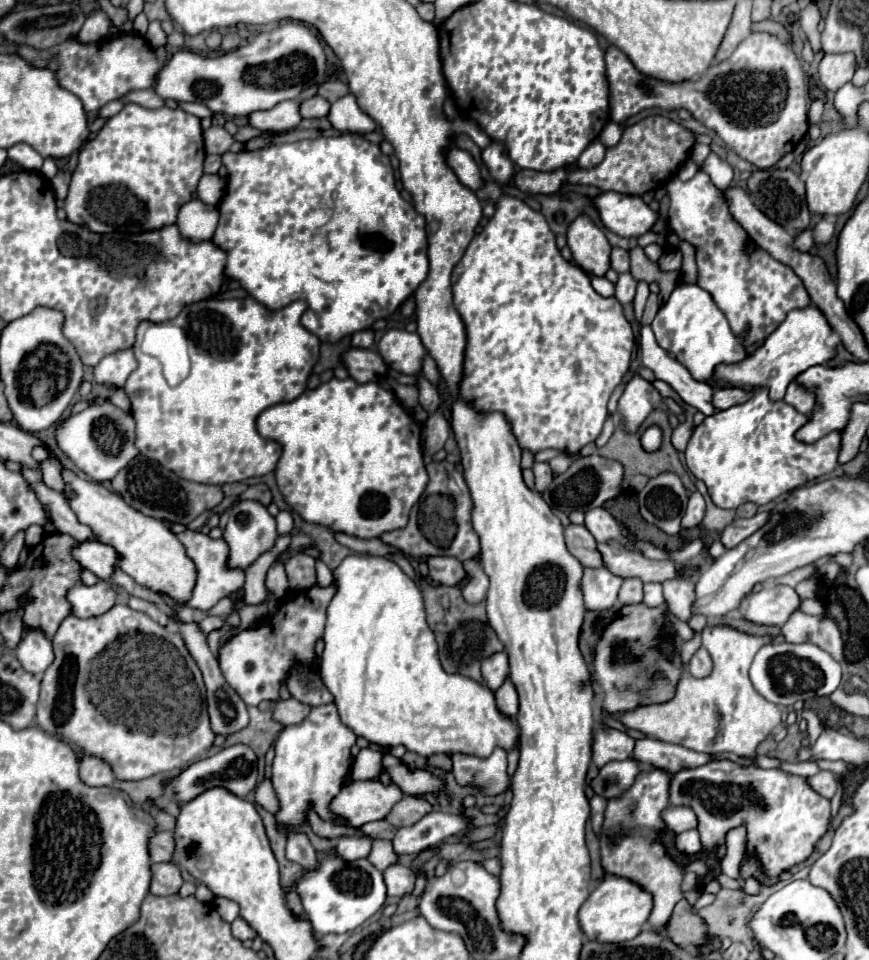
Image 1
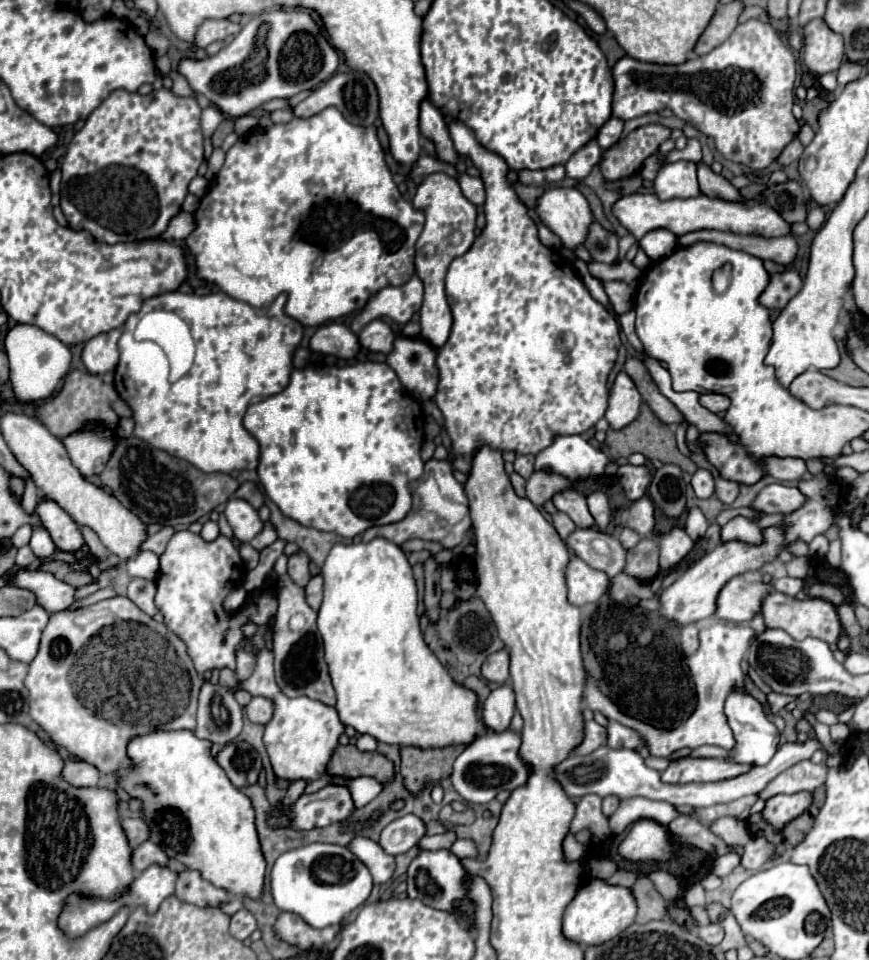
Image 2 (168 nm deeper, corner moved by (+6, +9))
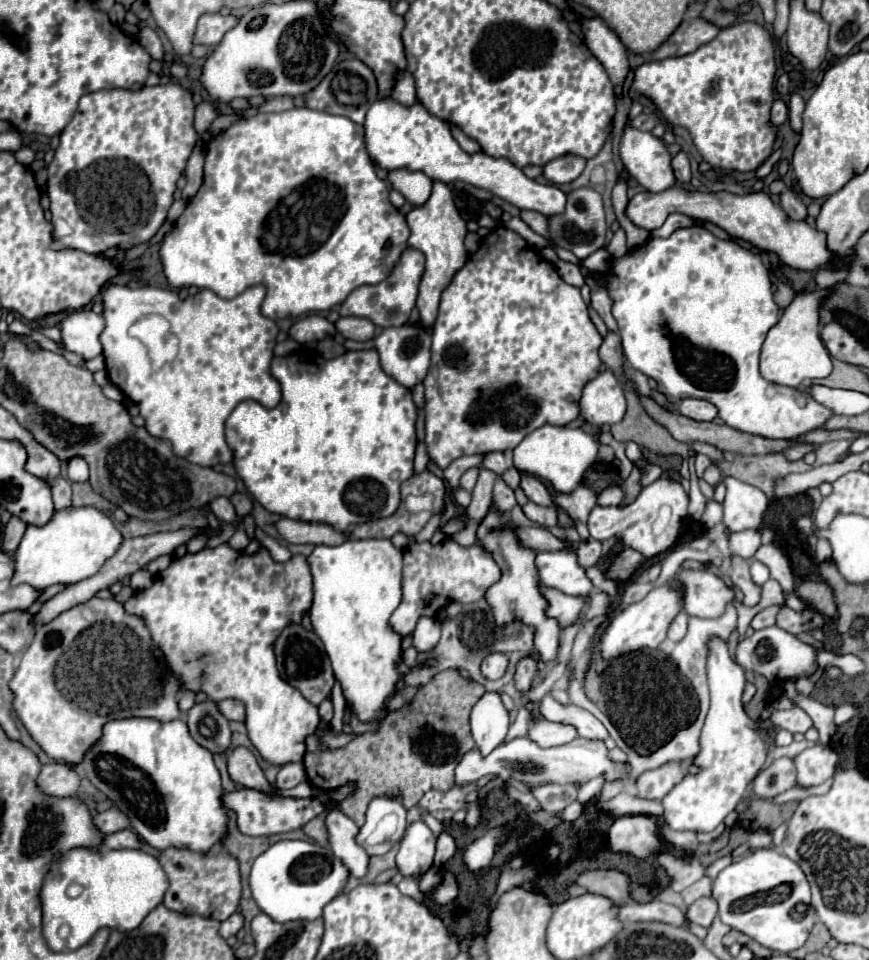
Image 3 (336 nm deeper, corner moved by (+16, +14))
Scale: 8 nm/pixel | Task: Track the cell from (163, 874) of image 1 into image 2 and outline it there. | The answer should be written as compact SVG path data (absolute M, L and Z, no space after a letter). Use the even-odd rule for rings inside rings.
M144 841L136 849L132 849L130 863L132 863L132 869L138 873L138 871L142 871L142 867L150 867L150 863L168 865L168 857L156 843Z

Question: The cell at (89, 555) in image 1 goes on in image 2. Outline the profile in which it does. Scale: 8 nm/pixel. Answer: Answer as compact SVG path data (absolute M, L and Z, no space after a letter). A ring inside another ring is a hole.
M44 499L36 505L36 515L40 517L42 527L50 533L52 541L60 551L74 551L74 547L80 547L84 543L78 525L74 519L60 509L60 505L52 499Z

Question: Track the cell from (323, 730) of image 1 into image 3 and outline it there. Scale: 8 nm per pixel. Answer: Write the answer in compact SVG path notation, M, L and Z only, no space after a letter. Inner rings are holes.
M220 544L220 546L216 546L216 548L204 548L204 550L198 552L198 554L188 554L188 552L186 552L184 556L174 558L174 560L170 562L170 566L156 576L154 584L152 584L150 588L142 590L142 592L136 592L136 594L124 604L124 608L126 608L126 612L136 614L136 616L140 616L140 618L146 622L146 626L148 626L148 630L150 630L150 634L152 634L152 640L162 648L162 652L164 652L164 656L166 656L168 668L180 678L180 682L182 682L184 688L190 688L190 690L194 690L194 692L204 690L204 692L208 694L208 698L212 698L214 702L220 702L220 700L226 700L226 698L236 698L236 700L244 702L244 704L246 704L246 728L248 728L248 736L250 736L254 748L260 752L260 756L262 756L266 762L270 762L270 764L274 764L274 766L284 766L284 764L288 764L288 762L302 762L302 758L304 758L304 754L306 754L306 742L304 742L304 740L306 740L310 734L314 734L314 730L316 730L316 726L318 726L318 722L320 722L320 714L318 714L318 708L316 708L316 706L312 706L296 688L292 688L290 684L286 684L286 682L278 676L276 658L274 658L272 646L274 646L274 640L276 640L276 636L280 634L280 630L282 630L284 626L288 626L290 622L300 622L300 620L302 620L302 612L308 610L310 604L312 604L312 574L310 574L308 560L306 560L304 556L296 554L296 556L292 556L288 562L282 562L282 564L280 564L280 562L274 562L274 560L270 558L270 554L268 554L266 548L260 548L258 554L248 556L248 554L242 554L242 552L234 550L234 548L230 548L228 544Z

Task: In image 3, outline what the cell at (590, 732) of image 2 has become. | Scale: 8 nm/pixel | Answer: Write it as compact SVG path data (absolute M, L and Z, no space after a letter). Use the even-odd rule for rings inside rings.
M540 720L536 724L530 726L528 736L542 748L552 748L552 746L562 746L572 742L578 734L574 726L568 724L560 724L560 722L548 722L548 720Z

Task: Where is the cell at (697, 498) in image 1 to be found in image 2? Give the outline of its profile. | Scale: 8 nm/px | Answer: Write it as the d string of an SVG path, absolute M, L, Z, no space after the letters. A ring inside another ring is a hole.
M698 469L692 475L692 487L700 499L708 499L714 495L714 477L708 469Z

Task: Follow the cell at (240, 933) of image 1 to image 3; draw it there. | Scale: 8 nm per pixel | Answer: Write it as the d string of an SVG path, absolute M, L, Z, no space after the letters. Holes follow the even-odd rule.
M234 912L230 918L226 918L226 920L220 924L220 936L222 936L222 938L230 938L230 936L234 936L242 926L244 926L242 914L240 914L240 912Z

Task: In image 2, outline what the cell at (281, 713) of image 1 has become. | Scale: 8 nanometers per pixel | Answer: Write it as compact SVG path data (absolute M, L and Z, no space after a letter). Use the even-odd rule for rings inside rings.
M252 697L252 701L246 705L246 717L258 725L266 725L270 721L272 711L274 711L272 703L262 697Z

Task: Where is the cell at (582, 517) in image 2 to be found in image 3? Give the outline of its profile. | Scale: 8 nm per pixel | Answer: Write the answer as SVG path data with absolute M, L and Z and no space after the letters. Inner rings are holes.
M522 472L522 484L520 484L520 486L522 486L524 494L526 494L532 502L536 502L536 504L540 504L540 506L554 506L554 508L556 508L554 498L550 496L548 488L546 488L536 476Z

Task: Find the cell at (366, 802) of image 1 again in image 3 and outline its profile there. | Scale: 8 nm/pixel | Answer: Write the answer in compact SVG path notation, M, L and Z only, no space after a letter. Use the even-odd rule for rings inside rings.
M244 788L238 792L224 792L222 802L228 810L236 812L238 828L242 834L248 834L248 836L270 836L270 834L290 832L290 830L302 828L308 820L312 820L314 816L326 810L326 804L322 804L318 798L310 798L306 808L306 798L286 798L276 794L264 794L252 788Z

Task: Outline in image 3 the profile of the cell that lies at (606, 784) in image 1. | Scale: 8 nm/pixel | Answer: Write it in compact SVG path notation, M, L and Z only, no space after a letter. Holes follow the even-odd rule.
M518 736L512 740L504 740L488 756L482 756L480 750L476 748L468 750L468 754L464 754L460 762L456 764L454 772L456 772L456 786L478 782L480 778L490 776L490 774L494 774L502 782L516 778L520 782L532 782L532 784L542 784L542 782L576 784L578 788L598 776L604 776L606 782L630 780L630 766L626 762L610 760L608 748L602 740L586 740L586 738L574 738L572 742L558 748L540 748L528 736Z

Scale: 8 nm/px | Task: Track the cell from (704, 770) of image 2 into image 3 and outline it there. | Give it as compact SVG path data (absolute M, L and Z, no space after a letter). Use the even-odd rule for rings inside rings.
M668 762L656 770L644 772L636 780L638 796L648 800L662 800L672 790L672 786L676 786L676 782L680 782L688 774L696 774L696 770L700 770L700 766L696 766L694 762Z

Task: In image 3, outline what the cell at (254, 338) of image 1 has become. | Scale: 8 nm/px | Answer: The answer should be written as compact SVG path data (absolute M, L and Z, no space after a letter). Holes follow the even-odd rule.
M108 284L102 290L102 300L104 300L102 316L106 320L106 328L100 334L100 342L104 346L108 380L114 386L118 386L122 394L138 406L140 416L146 422L144 428L148 430L148 434L152 434L154 438L168 440L176 456L186 458L188 462L194 462L198 466L216 466L232 462L234 452L224 438L224 422L230 416L230 412L236 408L236 404L240 404L242 400L256 400L266 408L274 408L280 402L280 384L270 374L278 326L274 320L266 318L260 312L264 296L266 296L266 286L252 286L232 300L224 300L216 296L212 290L200 290L198 294L188 296L184 300L180 300L180 296L174 290L152 288L152 286L128 288L128 286ZM144 314L162 314L164 318L168 318L172 322L172 330L180 338L180 352L176 360L158 372L152 370L150 356L144 344L128 336L130 324Z

